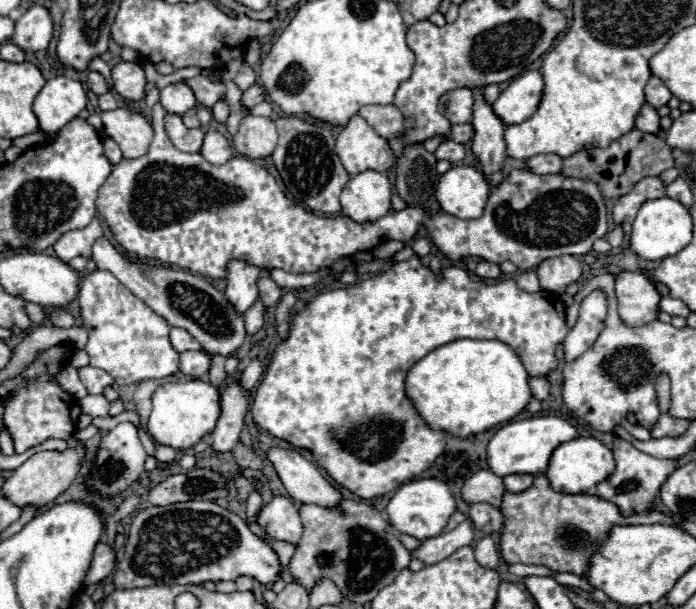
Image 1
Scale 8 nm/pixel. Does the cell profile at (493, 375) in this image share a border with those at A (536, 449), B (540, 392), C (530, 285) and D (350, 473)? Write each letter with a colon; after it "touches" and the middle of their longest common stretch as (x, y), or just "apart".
A: touches (503, 424)
B: touches (530, 387)
C: apart
D: touches (443, 345)

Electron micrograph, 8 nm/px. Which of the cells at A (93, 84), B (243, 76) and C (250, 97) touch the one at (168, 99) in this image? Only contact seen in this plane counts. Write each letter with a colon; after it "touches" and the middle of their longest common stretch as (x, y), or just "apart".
A: apart
B: apart
C: apart

